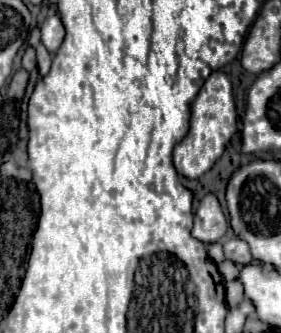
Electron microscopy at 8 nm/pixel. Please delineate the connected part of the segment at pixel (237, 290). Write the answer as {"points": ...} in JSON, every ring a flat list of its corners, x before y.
{"points":[[231,280,225,284,225,298,227,298,227,304,229,308,237,306,237,302,241,302,243,298,243,286,239,280]]}

